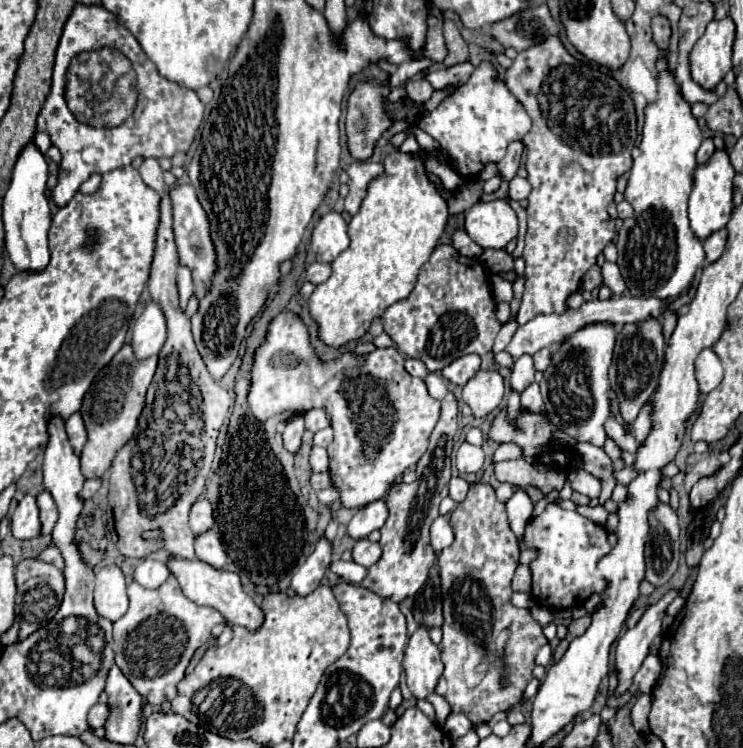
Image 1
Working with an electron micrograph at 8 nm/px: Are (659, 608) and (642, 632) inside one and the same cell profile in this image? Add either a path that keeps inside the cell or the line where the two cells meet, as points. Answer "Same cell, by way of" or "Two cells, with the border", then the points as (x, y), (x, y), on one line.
Same cell, by way of (641, 629)

